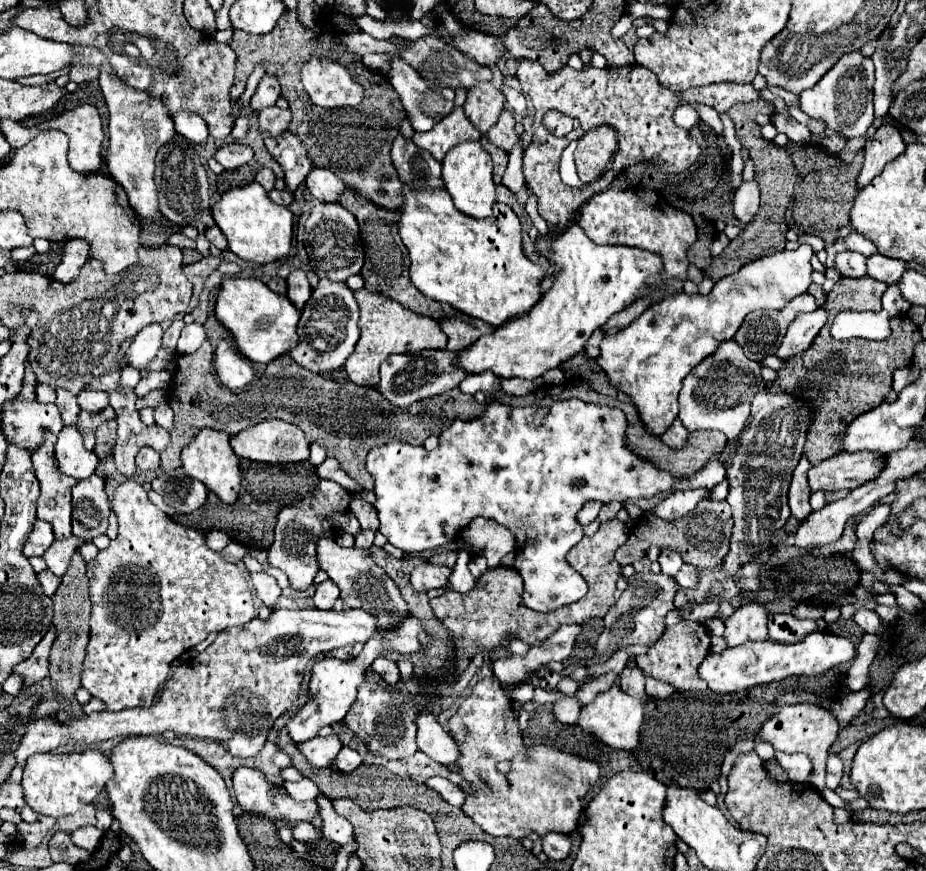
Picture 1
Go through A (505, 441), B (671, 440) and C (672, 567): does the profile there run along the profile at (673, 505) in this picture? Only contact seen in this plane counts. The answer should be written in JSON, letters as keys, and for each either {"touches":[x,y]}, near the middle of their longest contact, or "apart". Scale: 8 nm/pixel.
{"A":{"touches":[691,489]},"B":"apart","C":"apart"}

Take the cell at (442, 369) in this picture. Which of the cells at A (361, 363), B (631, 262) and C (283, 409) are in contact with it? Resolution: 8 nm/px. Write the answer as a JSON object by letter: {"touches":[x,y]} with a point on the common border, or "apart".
{"A":{"touches":[404,353]},"B":{"touches":[459,365]},"C":{"touches":[413,401]}}

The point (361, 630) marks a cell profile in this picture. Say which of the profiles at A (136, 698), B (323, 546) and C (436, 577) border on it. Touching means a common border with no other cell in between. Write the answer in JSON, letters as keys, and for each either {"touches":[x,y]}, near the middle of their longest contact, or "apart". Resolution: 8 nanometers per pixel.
{"A":{"touches":[132,707]},"B":{"touches":[368,613]},"C":"apart"}

